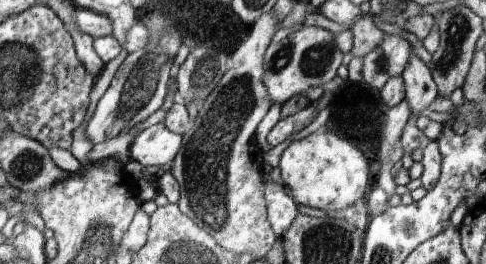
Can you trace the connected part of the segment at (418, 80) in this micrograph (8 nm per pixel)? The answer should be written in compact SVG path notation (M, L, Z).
M411 45L411 60L402 73L405 83L405 103L411 115L427 114L427 107L438 96L438 85L433 71L420 59Z

